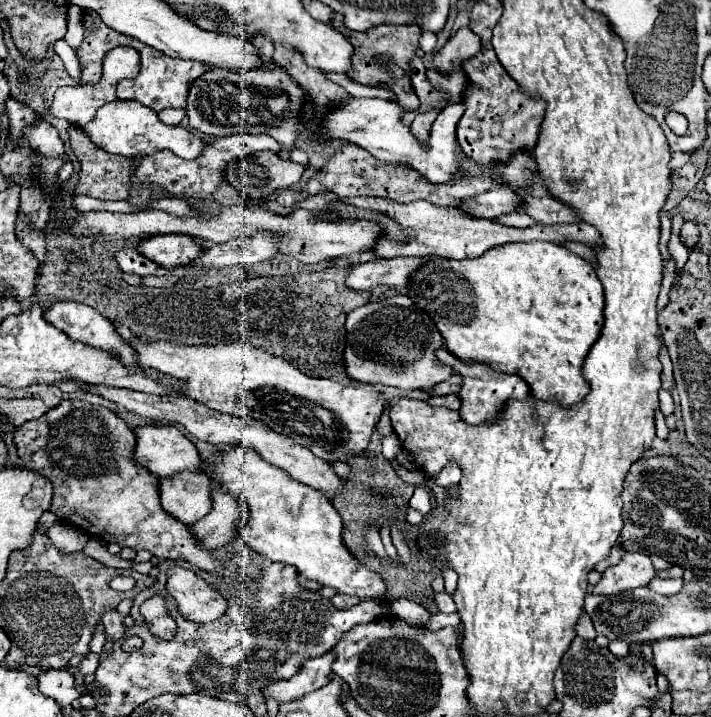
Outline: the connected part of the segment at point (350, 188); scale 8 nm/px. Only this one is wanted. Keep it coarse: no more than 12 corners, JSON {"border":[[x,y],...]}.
{"border":[[346,144],[304,192],[460,206],[492,178],[436,186]]}

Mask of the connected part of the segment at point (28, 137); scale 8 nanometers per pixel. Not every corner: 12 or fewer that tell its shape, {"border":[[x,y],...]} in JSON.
{"border":[[42,118],[24,142],[44,156],[64,156],[56,128]]}

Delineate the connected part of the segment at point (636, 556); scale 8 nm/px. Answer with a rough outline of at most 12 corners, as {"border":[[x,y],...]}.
{"border":[[626,552],[592,592],[648,586],[656,570],[646,554]]}

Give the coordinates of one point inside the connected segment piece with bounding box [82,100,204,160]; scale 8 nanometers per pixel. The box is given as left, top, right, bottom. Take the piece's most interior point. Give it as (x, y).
(126, 128)

